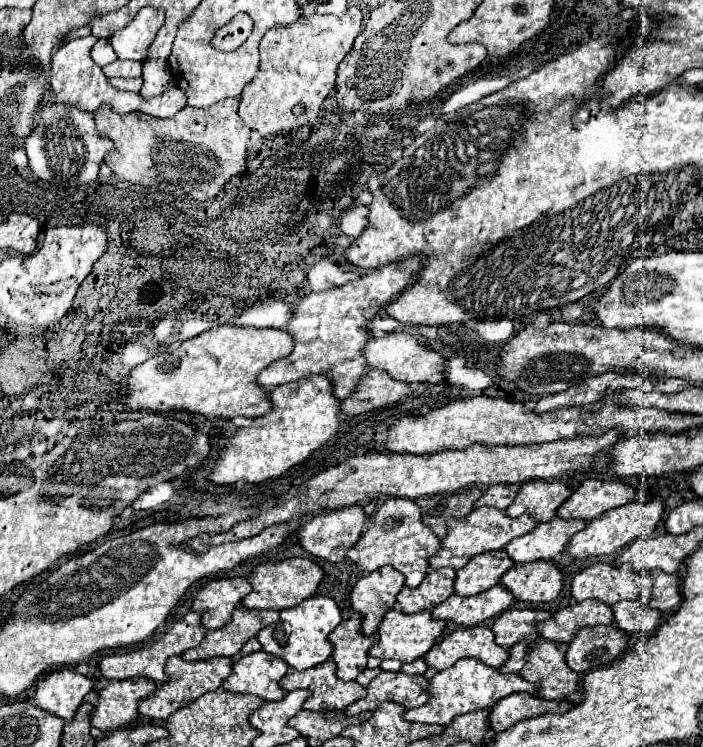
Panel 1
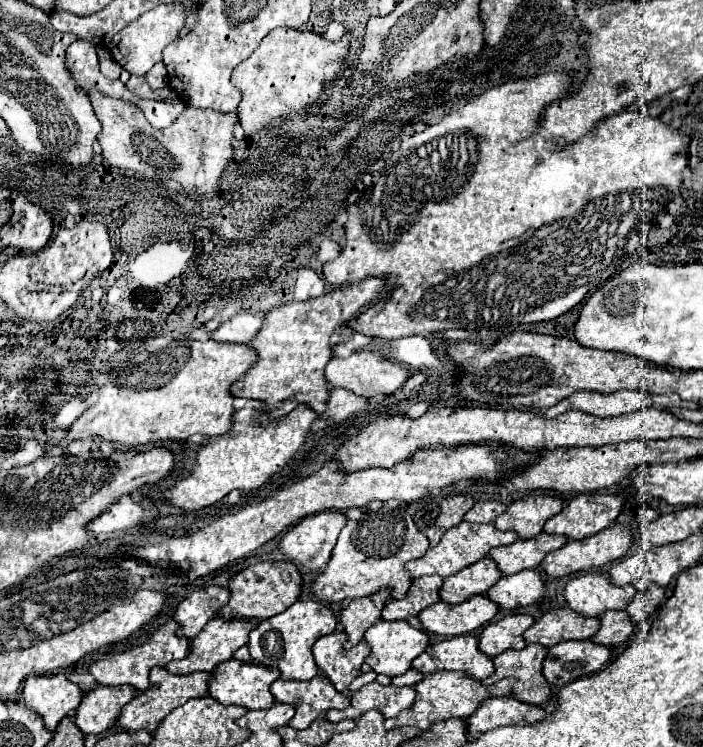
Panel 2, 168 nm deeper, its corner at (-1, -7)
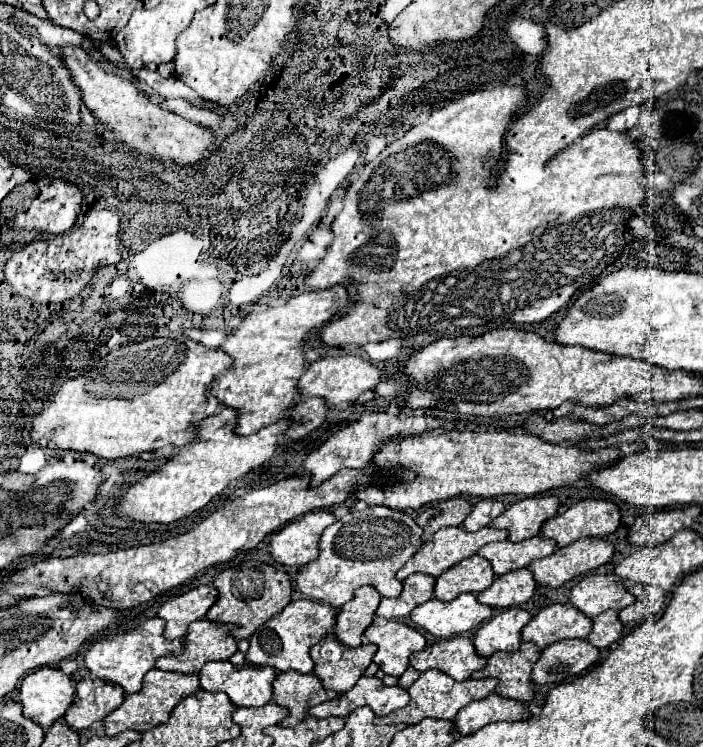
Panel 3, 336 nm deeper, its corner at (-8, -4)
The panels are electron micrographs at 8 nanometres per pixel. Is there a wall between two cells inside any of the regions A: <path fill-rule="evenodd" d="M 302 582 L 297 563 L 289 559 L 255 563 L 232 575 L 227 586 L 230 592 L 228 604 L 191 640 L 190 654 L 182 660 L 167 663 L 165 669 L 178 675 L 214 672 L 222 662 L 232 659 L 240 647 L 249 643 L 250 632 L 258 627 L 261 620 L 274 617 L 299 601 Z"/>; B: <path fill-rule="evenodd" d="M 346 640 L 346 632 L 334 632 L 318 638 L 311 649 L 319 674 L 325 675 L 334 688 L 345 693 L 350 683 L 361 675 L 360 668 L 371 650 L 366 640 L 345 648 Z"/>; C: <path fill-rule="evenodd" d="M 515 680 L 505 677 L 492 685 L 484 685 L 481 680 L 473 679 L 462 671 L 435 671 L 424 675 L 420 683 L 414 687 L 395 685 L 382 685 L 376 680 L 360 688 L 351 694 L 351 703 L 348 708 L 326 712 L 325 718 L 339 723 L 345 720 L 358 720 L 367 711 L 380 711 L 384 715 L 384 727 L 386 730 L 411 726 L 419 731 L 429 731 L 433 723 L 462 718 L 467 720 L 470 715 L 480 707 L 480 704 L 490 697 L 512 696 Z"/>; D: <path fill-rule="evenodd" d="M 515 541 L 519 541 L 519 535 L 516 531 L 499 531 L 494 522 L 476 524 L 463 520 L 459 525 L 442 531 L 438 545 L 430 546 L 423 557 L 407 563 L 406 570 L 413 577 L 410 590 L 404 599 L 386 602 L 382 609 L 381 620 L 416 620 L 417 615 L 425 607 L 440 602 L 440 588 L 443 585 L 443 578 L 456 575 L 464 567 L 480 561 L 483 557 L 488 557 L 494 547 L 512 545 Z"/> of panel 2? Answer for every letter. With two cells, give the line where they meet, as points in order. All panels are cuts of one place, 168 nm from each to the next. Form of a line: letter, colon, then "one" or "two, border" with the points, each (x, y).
A: two, border (219, 616), (227, 619), (256, 618), (259, 621)
B: one
C: two, border (414, 687), (415, 697), (411, 706), (401, 710), (393, 717), (385, 718)
D: two, border (443, 577), (439, 574), (428, 574), (413, 578)

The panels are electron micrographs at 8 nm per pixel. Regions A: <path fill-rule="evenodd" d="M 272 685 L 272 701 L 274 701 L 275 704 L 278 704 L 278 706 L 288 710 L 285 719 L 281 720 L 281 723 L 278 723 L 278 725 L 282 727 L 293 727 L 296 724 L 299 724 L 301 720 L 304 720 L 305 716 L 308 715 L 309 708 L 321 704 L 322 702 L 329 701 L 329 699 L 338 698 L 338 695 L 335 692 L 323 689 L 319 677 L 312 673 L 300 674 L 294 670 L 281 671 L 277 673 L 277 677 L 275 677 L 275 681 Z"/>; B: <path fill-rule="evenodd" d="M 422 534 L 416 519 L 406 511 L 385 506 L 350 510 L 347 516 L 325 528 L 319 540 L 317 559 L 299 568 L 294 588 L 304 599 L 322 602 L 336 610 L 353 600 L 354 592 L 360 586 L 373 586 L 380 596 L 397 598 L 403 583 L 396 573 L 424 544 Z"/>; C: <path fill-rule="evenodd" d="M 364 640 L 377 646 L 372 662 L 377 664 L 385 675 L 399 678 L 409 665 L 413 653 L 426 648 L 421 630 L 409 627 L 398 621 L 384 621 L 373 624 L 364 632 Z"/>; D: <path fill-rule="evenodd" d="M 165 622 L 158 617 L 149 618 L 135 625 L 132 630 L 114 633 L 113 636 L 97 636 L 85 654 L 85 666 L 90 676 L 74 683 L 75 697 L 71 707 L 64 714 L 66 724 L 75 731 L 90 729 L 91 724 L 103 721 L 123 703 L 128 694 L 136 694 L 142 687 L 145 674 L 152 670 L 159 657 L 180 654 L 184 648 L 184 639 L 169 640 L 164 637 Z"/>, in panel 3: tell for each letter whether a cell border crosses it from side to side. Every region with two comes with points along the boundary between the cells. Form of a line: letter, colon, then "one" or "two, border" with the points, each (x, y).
A: one
B: one
C: one
D: two, border (90, 676), (112, 681), (126, 694)

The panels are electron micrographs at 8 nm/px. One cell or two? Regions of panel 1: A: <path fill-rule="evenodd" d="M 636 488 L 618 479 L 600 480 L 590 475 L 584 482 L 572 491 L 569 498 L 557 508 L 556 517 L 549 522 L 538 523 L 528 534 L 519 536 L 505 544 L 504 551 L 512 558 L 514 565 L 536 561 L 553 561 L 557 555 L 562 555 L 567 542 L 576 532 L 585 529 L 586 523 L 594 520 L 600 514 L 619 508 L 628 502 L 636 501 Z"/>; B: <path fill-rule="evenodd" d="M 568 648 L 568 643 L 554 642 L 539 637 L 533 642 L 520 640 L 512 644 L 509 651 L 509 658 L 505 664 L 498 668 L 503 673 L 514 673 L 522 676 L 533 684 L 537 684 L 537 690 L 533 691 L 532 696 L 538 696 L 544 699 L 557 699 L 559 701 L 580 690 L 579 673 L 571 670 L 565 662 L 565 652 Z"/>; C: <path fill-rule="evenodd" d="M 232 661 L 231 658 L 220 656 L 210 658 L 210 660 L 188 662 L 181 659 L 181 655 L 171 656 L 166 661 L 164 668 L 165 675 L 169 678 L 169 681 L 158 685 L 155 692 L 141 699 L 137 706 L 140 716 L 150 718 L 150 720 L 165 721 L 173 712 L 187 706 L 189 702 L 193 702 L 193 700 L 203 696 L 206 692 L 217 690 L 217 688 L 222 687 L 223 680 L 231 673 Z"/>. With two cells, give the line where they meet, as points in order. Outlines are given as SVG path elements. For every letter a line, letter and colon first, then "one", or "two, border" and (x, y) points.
A: two, border (556, 517), (558, 516), (563, 519), (580, 518), (586, 522)
B: one
C: one

